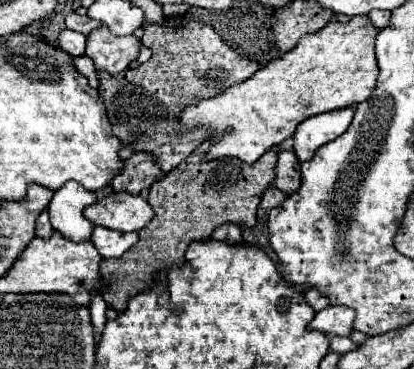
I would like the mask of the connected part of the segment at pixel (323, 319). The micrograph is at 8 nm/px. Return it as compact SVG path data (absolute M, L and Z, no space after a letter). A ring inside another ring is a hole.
M335 305L335 307L327 307L319 313L315 313L313 321L309 323L309 329L347 337L349 331L353 329L353 319L355 319L355 313L349 307Z

